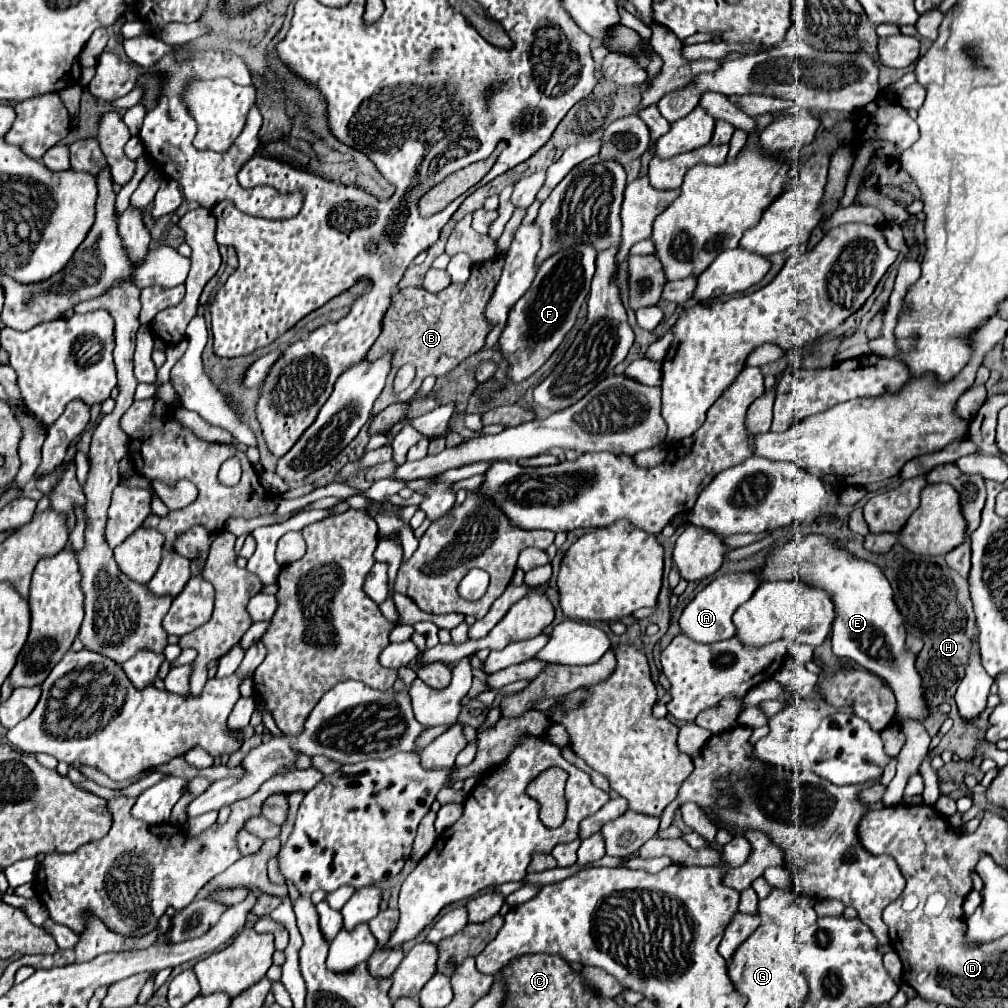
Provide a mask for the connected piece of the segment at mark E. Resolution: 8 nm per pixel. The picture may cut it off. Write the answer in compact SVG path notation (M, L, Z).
M810 534L806 538L802 538L800 542L788 542L784 546L780 546L776 552L772 552L768 556L766 566L762 568L762 580L784 580L784 578L802 578L812 586L818 588L826 588L828 594L832 596L834 604L836 604L836 620L832 624L832 648L834 654L840 658L848 658L856 664L860 664L862 668L870 670L872 674L880 676L886 686L890 686L890 690L894 692L896 698L896 716L900 720L918 720L924 722L926 720L926 712L928 712L928 704L924 698L924 688L922 688L922 678L916 670L916 654L906 650L906 626L904 626L904 618L894 602L894 592L890 588L890 582L886 580L886 576L882 574L882 570L878 570L876 564L864 562L854 558L852 554L848 554L842 548L834 548L834 542L828 540L826 536L816 536Z

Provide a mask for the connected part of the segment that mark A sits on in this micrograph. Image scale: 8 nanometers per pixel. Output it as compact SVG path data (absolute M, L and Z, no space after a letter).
M732 572L714 578L702 592L696 594L696 598L682 612L680 616L682 632L702 644L712 644L718 640L732 638L736 634L736 626L732 624L732 614L740 604L744 604L756 592L758 586L760 586L758 572Z

